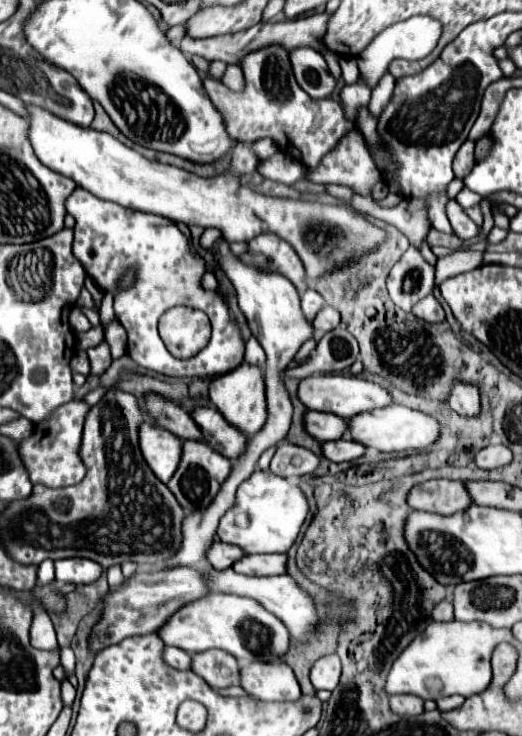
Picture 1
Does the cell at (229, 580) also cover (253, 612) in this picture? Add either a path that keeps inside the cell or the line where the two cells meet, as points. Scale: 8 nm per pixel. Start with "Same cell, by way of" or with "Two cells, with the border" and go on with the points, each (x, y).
Two cells, with the border (211, 593), (237, 594), (238, 596), (247, 596), (256, 600), (268, 612), (274, 614), (276, 618), (279, 618), (284, 623), (291, 636), (291, 641)

